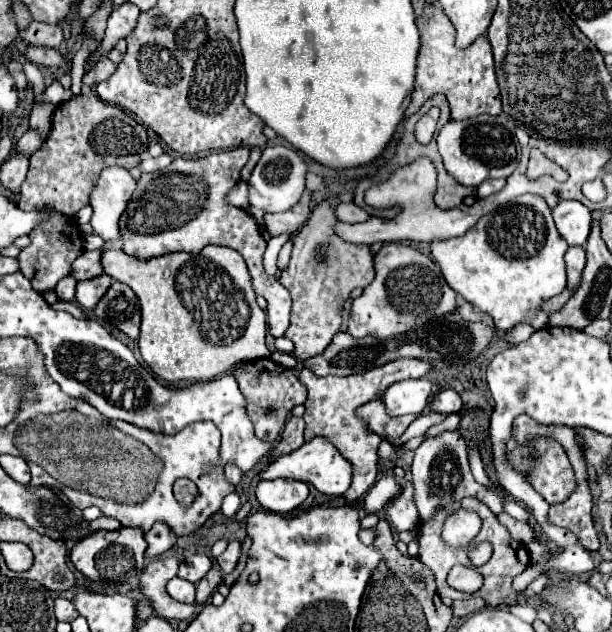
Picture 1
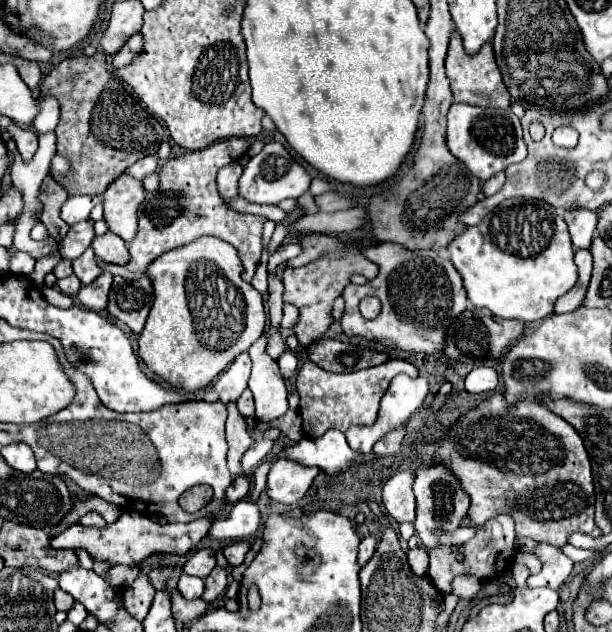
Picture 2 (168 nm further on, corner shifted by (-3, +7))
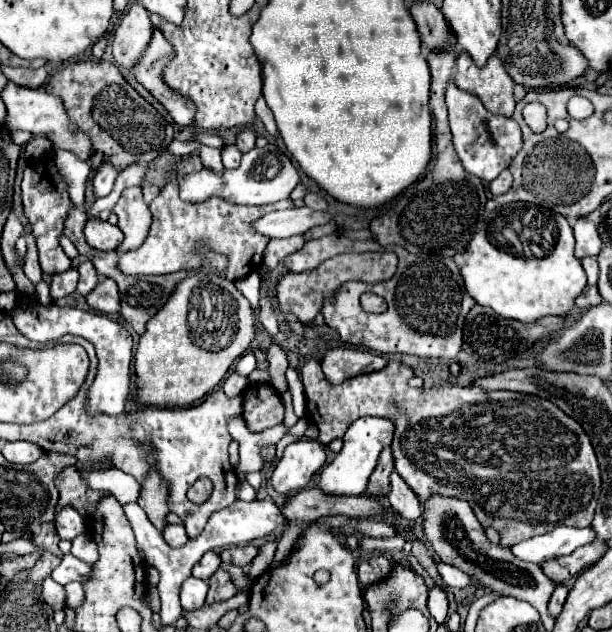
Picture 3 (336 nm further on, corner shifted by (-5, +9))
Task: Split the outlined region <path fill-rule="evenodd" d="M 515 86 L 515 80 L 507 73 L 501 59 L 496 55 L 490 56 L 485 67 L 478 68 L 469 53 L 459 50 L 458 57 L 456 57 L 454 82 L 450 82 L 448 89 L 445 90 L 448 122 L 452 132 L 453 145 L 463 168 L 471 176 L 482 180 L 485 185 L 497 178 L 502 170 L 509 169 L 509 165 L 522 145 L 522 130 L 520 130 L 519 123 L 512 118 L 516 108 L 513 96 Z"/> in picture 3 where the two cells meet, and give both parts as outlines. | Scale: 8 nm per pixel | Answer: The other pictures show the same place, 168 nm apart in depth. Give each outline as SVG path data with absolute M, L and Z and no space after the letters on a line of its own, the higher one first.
M459 50L454 83L461 90L477 96L489 112L513 117L516 108L513 88L516 82L496 55L490 56L485 67L478 68L469 53Z
M450 82L448 89L445 90L445 102L448 108L448 122L452 132L453 145L463 168L471 176L476 176L482 180L485 185L491 183L501 174L502 170L509 169L509 165L511 165L513 158L521 148L522 130L520 130L519 123L512 117L498 116L489 112L477 96L461 90L454 82Z

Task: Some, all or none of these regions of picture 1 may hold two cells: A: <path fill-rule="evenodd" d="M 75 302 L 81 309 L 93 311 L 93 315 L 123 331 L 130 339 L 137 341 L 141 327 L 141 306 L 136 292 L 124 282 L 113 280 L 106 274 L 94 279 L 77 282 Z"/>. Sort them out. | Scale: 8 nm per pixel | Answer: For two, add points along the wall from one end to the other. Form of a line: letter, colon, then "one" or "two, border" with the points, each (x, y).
A: two, border (113, 280), (95, 304), (93, 310)

